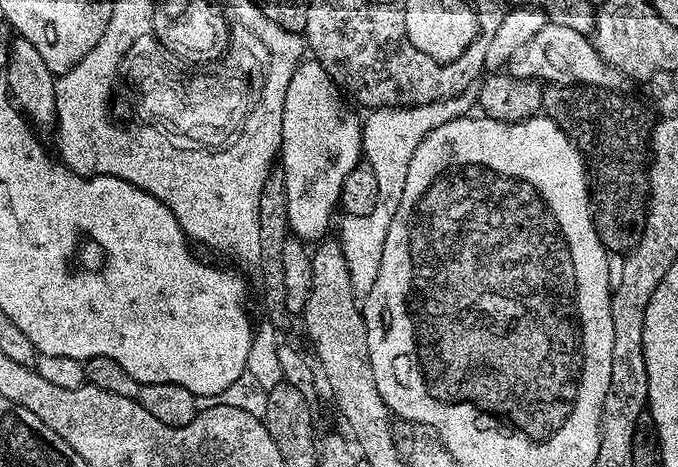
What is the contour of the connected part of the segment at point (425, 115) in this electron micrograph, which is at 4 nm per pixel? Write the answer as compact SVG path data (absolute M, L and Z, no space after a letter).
M483 77L474 79L466 89L448 99L438 99L432 103L407 105L403 108L378 108L369 111L363 119L361 132L363 146L361 153L365 163L370 165L377 175L378 192L381 194L378 204L370 215L344 216L338 238L341 242L347 269L350 270L352 291L359 297L365 297L373 289L374 280L381 266L382 249L385 245L386 233L397 210L406 186L406 175L410 166L410 158L419 146L422 138L430 130L469 115L480 101Z

